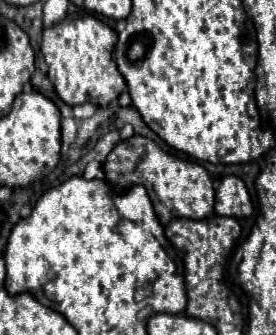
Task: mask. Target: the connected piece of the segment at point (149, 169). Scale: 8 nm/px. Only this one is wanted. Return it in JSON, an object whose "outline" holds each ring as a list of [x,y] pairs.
{"outline":[[[131,136],[119,142],[103,164],[107,184],[117,192],[127,192],[133,184],[147,188],[155,214],[161,224],[169,224],[175,216],[187,216],[189,220],[203,220],[213,214],[215,188],[207,170],[195,162],[187,162],[163,152],[153,140],[145,136]]]}

